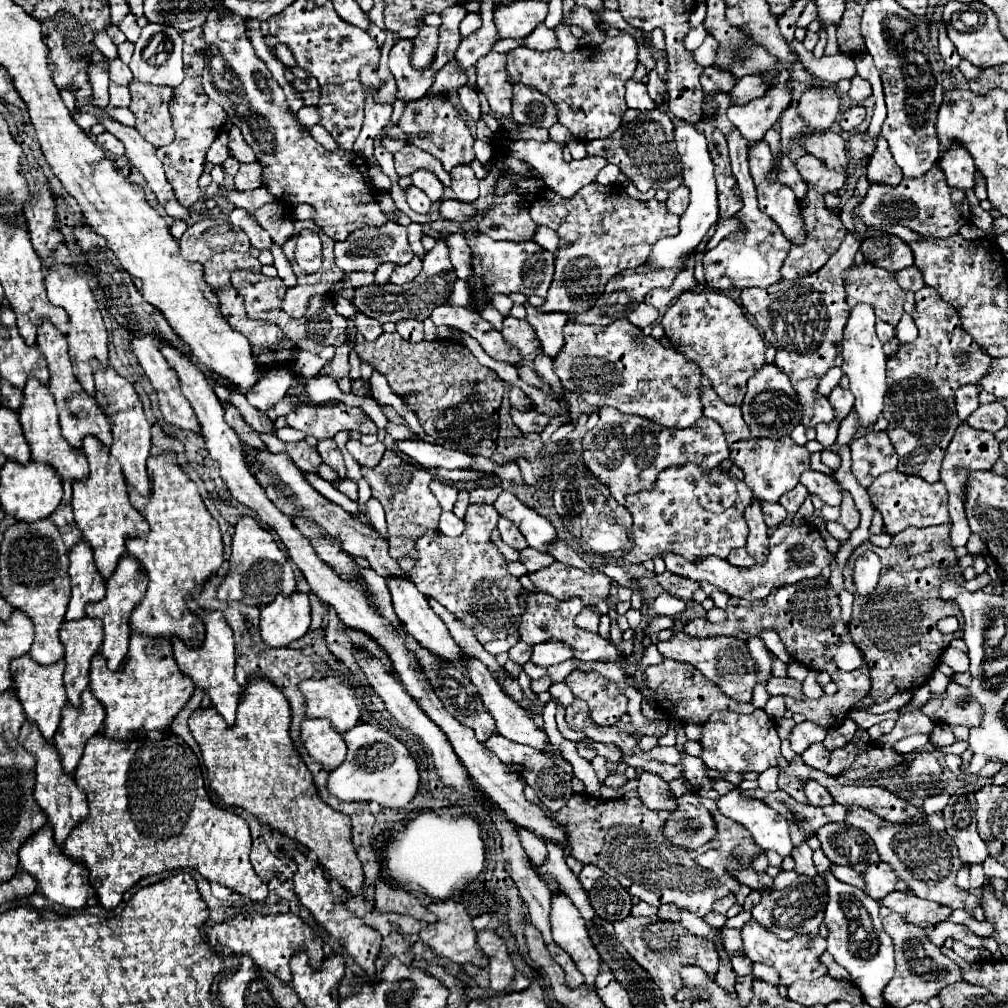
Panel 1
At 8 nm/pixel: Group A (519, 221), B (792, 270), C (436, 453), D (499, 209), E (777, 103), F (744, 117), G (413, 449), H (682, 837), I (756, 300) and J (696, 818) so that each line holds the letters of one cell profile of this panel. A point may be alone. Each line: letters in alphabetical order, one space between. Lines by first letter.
A D
B
C G
E F
H J
I

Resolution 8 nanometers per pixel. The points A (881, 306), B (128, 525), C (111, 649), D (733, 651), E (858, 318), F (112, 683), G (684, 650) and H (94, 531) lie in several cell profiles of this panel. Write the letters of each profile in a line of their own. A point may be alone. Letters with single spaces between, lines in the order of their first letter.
A
B H
C
D G
E
F

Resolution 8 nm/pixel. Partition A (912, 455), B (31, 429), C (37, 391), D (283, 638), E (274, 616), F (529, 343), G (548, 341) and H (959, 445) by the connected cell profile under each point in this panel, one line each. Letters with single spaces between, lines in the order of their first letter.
A
B C
D E
F
G
H

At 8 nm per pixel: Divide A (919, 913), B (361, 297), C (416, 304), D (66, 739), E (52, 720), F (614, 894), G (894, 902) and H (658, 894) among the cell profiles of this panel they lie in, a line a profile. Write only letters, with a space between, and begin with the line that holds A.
A G
B C
D
E
F
H

